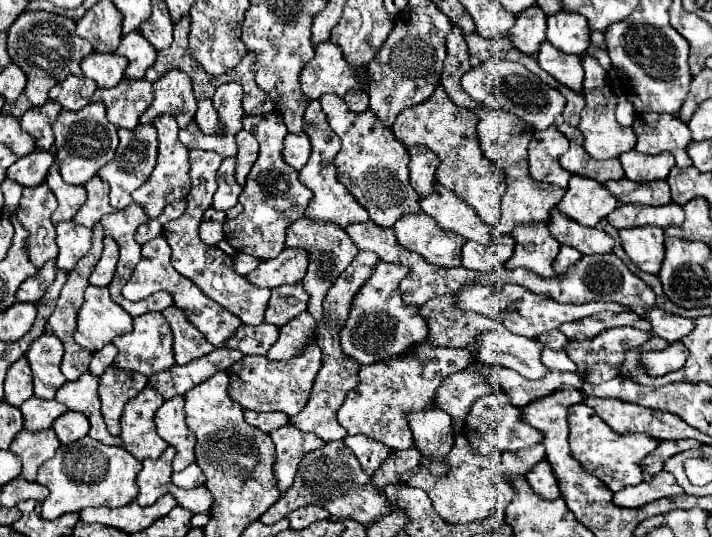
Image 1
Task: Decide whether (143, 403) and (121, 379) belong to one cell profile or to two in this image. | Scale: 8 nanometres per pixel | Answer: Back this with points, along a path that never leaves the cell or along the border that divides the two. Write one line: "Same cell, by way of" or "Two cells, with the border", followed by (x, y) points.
Two cells, with the border (119, 436), (121, 432), (120, 418), (122, 417), (124, 406), (126, 406), (126, 404), (130, 400), (133, 400), (147, 385)

